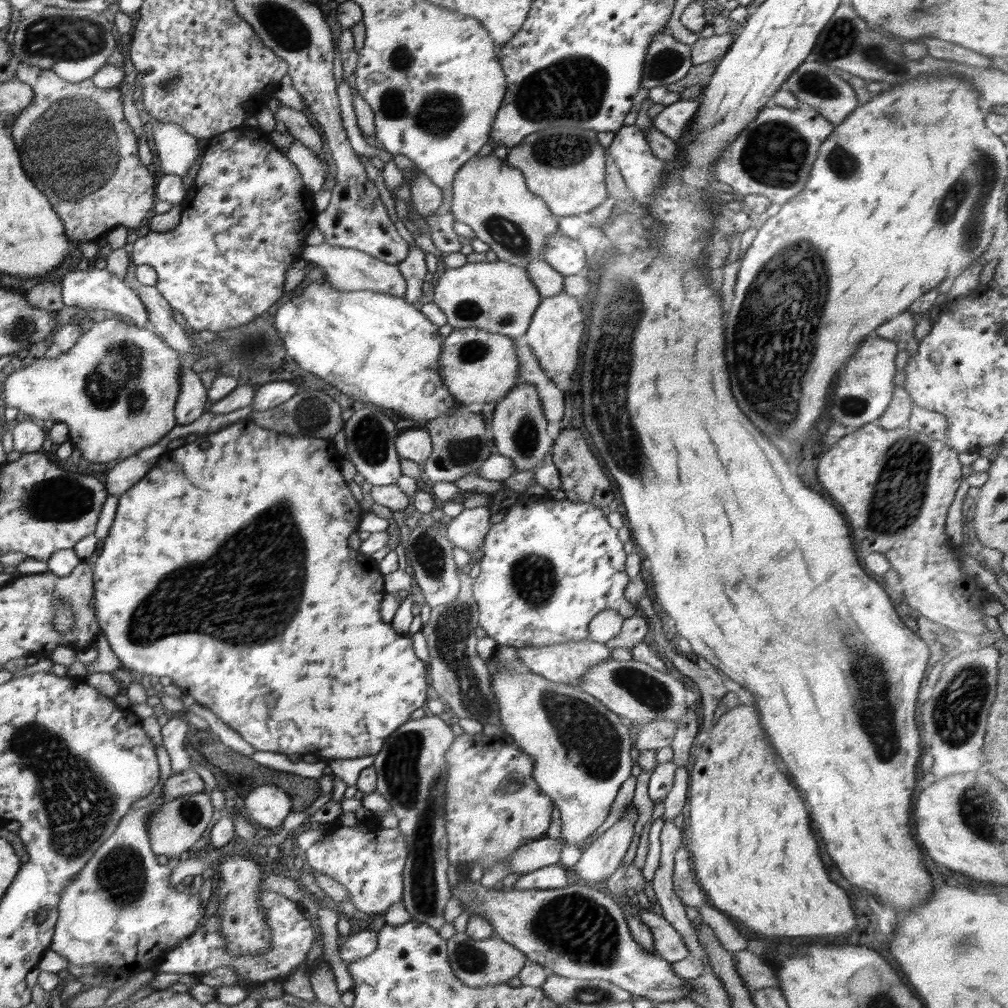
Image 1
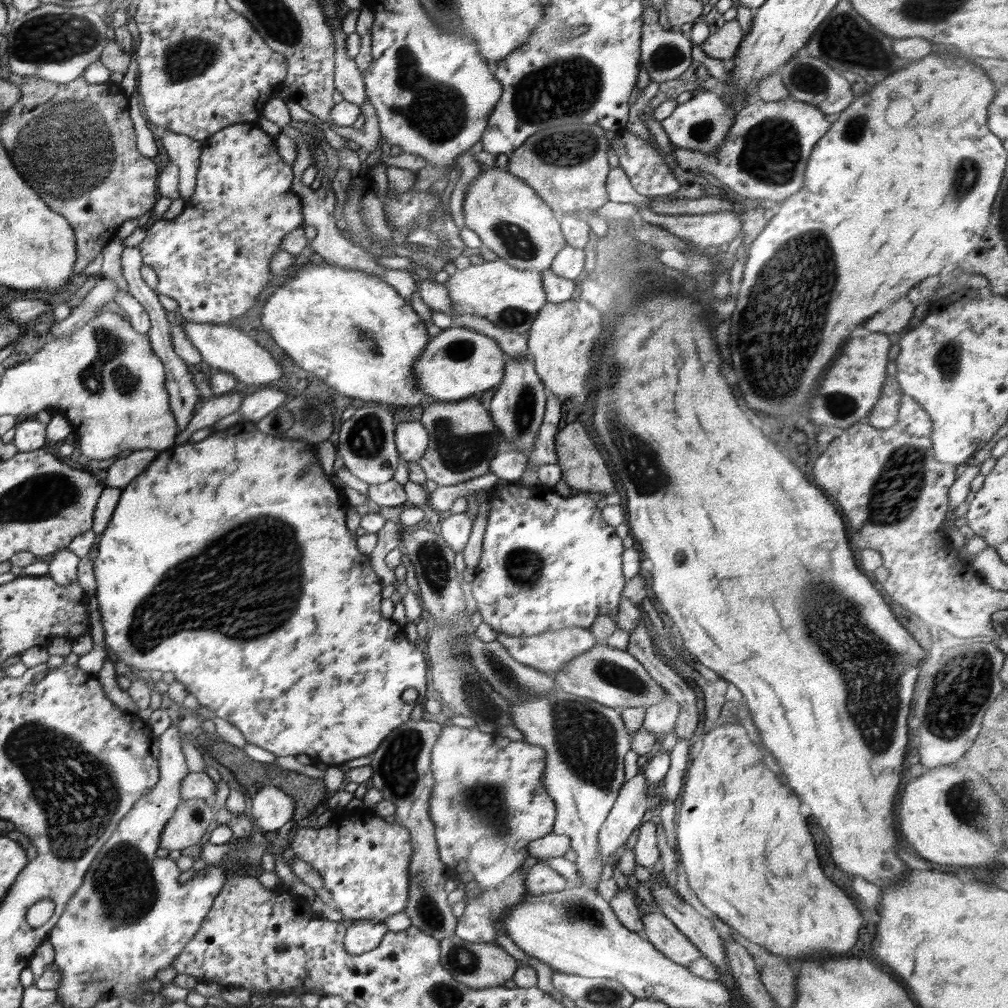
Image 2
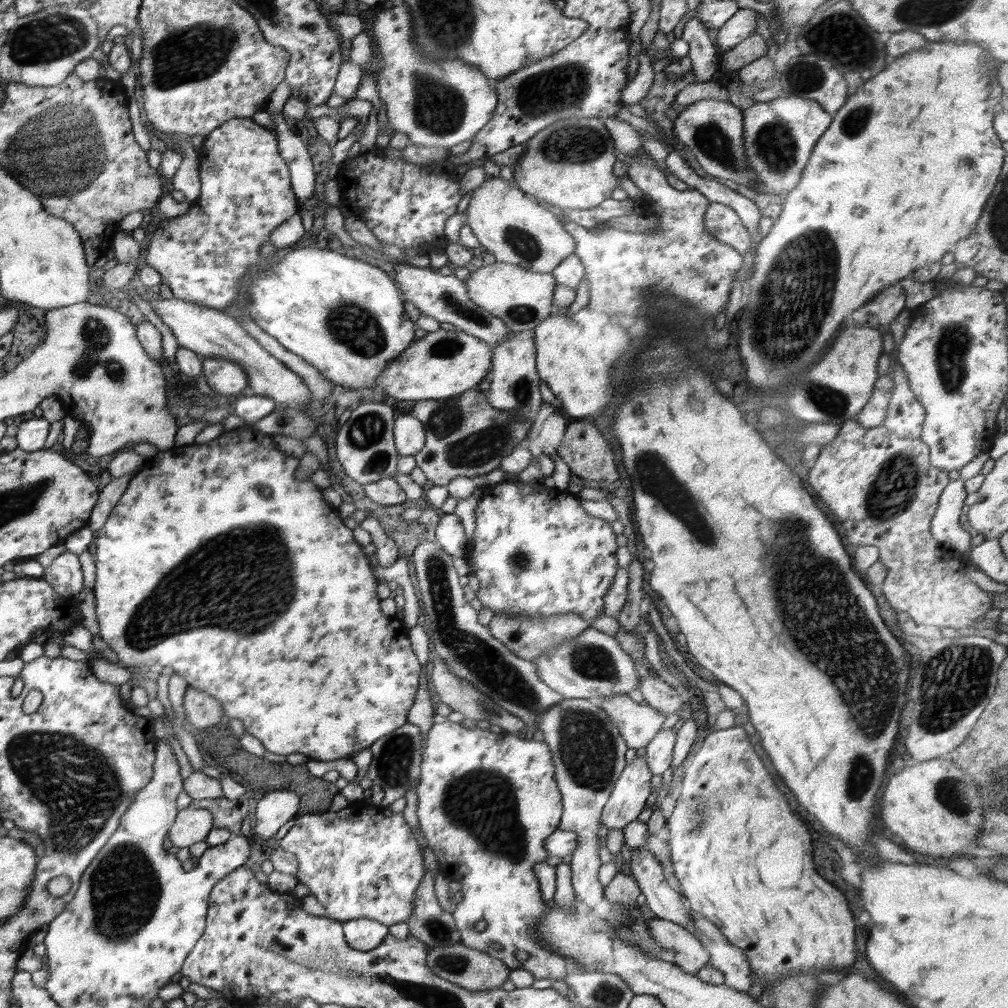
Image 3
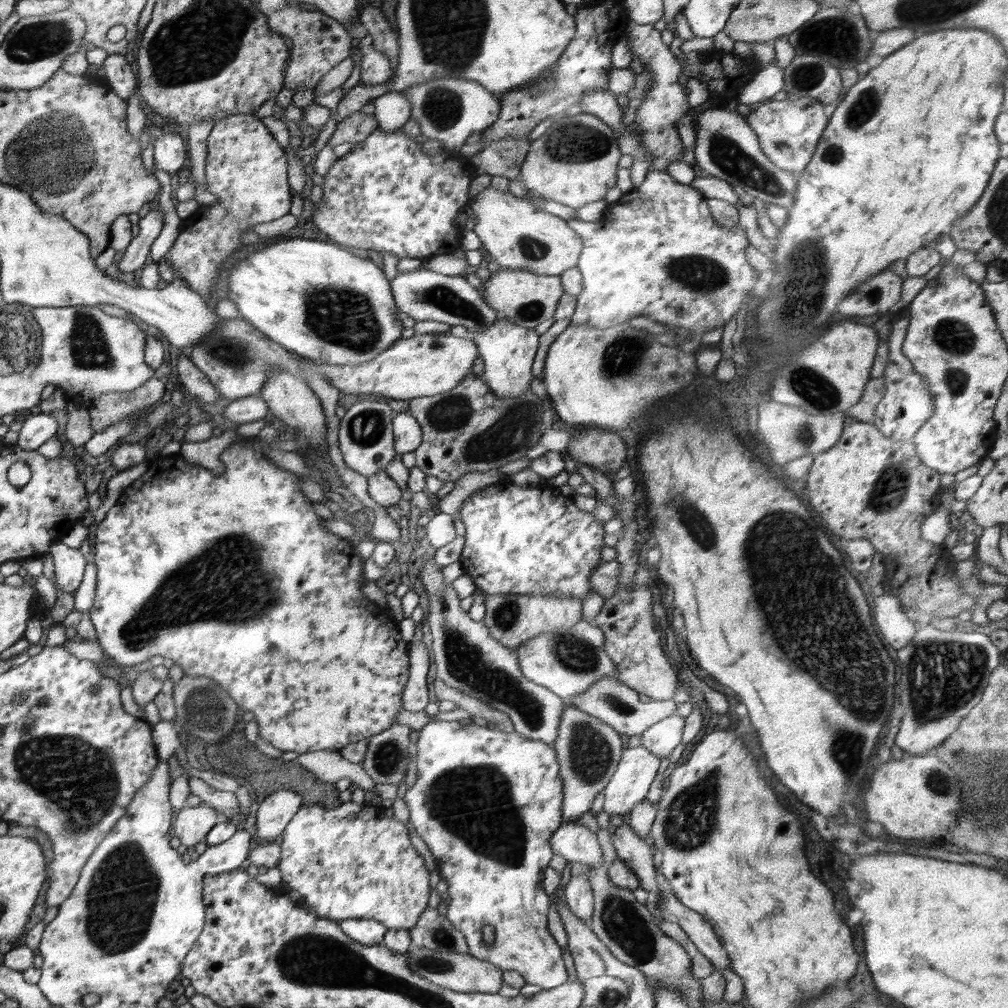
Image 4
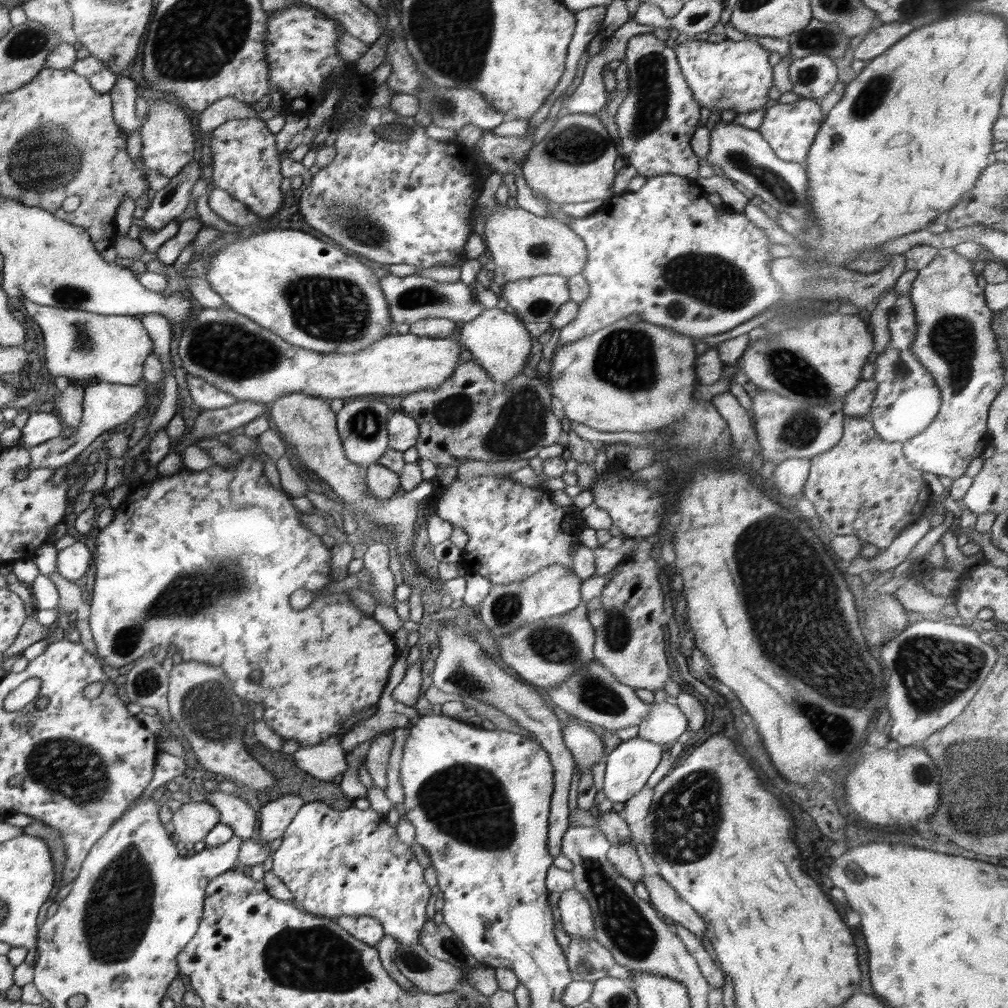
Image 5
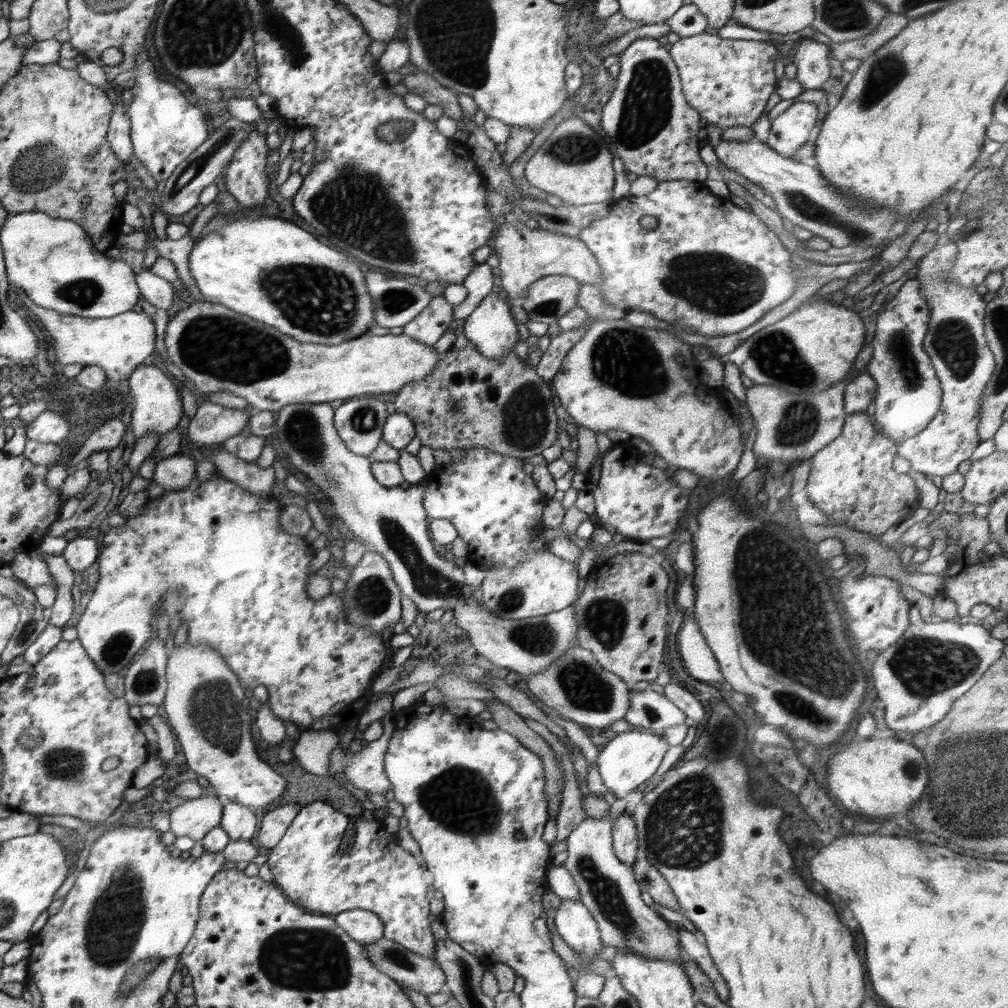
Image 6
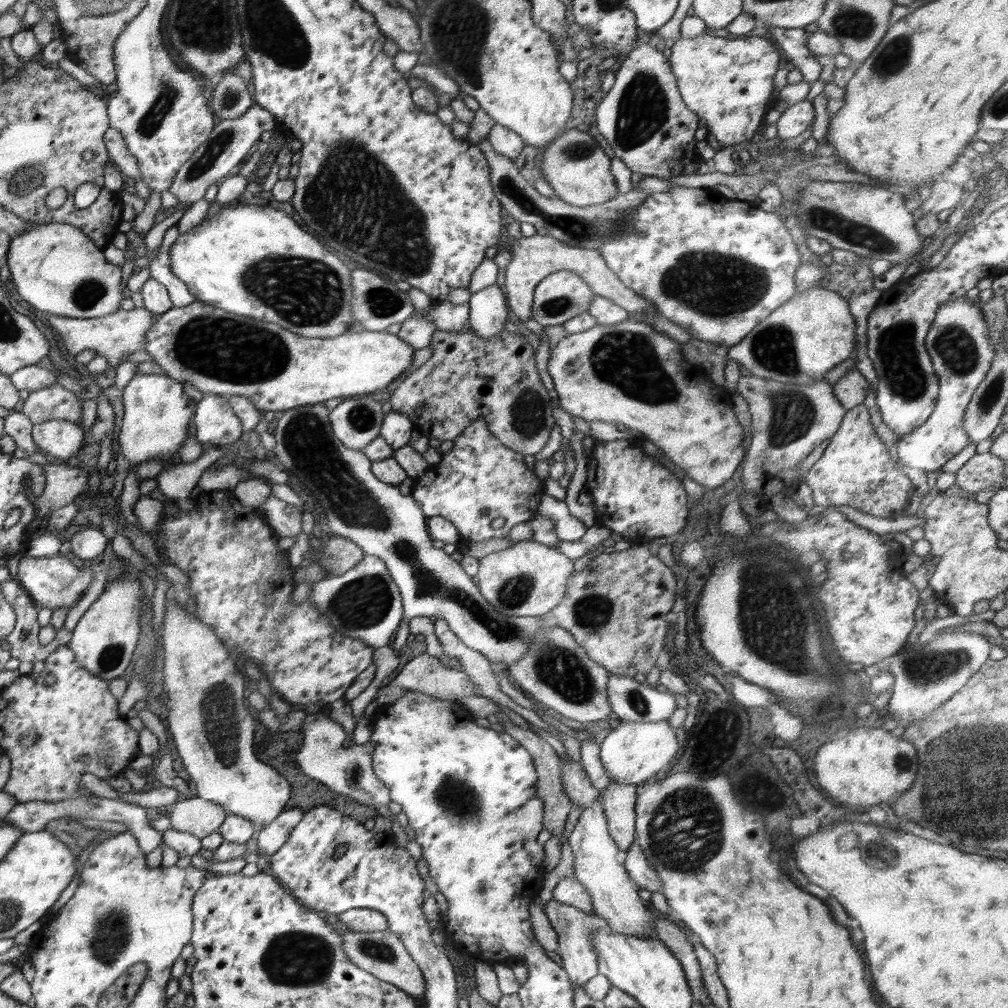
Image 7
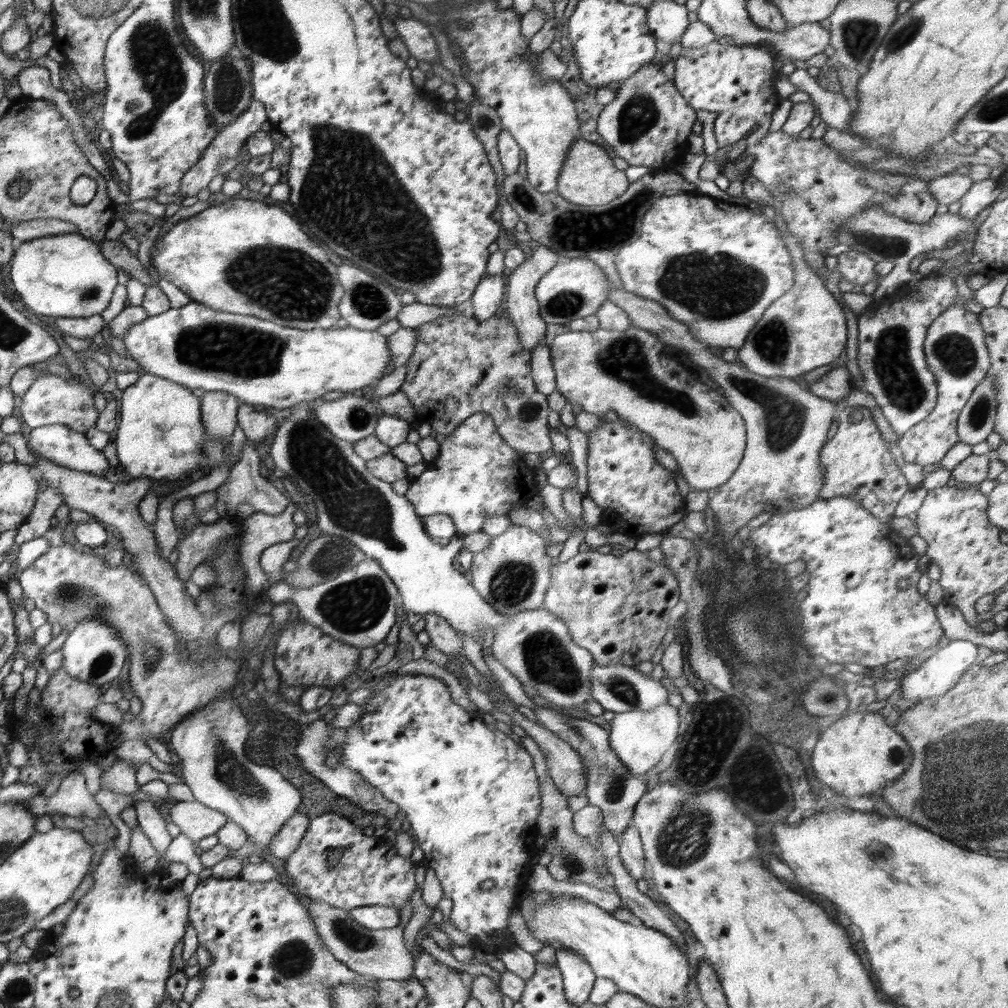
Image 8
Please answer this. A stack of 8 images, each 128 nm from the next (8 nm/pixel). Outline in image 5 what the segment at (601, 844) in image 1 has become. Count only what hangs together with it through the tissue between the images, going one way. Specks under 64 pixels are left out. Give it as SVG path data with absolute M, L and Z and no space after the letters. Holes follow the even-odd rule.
M639 735L634 739L622 741L607 757L603 792L608 800L613 803L630 800L632 796L638 794L646 786L646 781L650 774L654 772L656 766L662 758L664 748L651 740L644 740Z

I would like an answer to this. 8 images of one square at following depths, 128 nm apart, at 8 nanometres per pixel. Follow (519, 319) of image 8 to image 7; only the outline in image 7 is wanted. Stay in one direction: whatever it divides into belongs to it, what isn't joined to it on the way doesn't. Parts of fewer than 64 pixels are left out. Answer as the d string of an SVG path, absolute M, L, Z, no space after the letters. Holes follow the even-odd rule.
M534 234L530 237L514 239L506 249L511 254L510 262L506 266L505 277L507 305L516 316L524 322L532 316L533 294L536 285L553 272L570 270L584 279L594 294L613 300L618 306L625 308L630 314L648 314L657 312L649 300L626 288L622 281L614 274L604 262L599 251L566 246L554 237Z

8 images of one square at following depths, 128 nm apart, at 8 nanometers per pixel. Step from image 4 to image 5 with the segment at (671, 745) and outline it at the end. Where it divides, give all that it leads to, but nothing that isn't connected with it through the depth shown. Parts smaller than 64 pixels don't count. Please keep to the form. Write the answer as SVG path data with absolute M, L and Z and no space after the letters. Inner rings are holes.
M650 704L651 712L639 724L639 737L664 746L675 742L688 728L688 719L678 706Z

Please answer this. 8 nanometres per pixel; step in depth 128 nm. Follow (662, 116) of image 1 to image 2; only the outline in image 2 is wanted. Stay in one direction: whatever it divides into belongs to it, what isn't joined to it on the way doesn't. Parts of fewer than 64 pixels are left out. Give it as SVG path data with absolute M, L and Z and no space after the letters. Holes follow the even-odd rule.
M705 91L693 94L683 104L677 104L672 114L661 121L661 125L673 146L713 155L732 128L735 114L732 105L724 103L715 92Z

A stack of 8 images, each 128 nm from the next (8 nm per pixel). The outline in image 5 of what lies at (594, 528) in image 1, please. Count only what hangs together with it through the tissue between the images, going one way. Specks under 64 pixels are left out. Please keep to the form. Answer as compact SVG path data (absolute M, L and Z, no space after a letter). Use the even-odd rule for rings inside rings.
M512 474L498 477L475 477L464 482L457 477L444 488L436 498L434 515L447 520L455 527L462 528L468 535L468 542L461 552L458 564L463 572L477 572L491 584L512 584L526 580L550 565L560 565L572 571L572 554L580 542L580 533L586 523L582 516L573 517L574 510L569 506L559 506L551 499L551 493L543 488L532 488L512 480Z

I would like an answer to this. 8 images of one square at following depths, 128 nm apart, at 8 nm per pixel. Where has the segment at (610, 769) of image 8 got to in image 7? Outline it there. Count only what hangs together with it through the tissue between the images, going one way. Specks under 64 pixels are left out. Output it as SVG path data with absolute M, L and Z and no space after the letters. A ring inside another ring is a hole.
M610 780L610 785L604 790L597 802L602 803L611 839L623 855L636 840L636 785L618 784Z

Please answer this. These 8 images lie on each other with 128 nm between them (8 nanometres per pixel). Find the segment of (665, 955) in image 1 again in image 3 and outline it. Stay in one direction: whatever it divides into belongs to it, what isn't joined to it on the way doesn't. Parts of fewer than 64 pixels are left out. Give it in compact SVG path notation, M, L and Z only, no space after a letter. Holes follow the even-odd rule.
M660 918L650 919L649 926L650 936L656 945L664 950L672 950L672 963L683 972L696 976L704 966L709 965L708 952L684 927Z

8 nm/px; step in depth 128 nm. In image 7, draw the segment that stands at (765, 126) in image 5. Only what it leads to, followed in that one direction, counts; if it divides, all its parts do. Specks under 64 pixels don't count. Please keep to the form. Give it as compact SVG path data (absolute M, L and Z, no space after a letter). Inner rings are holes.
M804 99L789 105L776 121L777 136L782 141L785 140L789 143L792 138L800 136L813 123L814 119L815 108L812 100Z

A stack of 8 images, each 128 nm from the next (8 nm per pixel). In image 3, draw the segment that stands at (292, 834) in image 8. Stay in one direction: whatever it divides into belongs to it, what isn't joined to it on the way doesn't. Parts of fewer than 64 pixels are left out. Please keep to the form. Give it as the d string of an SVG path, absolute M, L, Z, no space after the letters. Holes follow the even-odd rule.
M279 790L266 794L257 803L256 812L254 812L256 824L252 832L264 839L274 837L288 820L296 818L299 804L299 796L291 790Z

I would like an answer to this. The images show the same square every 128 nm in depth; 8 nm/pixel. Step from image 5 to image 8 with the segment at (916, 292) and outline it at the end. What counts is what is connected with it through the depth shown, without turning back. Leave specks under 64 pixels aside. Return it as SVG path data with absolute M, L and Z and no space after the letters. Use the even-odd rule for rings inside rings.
M960 303L949 306L936 317L928 327L923 349L927 365L937 380L937 403L925 420L899 438L897 446L906 463L925 467L940 463L944 455L958 444L956 420L977 384L987 376L991 360L979 314Z

